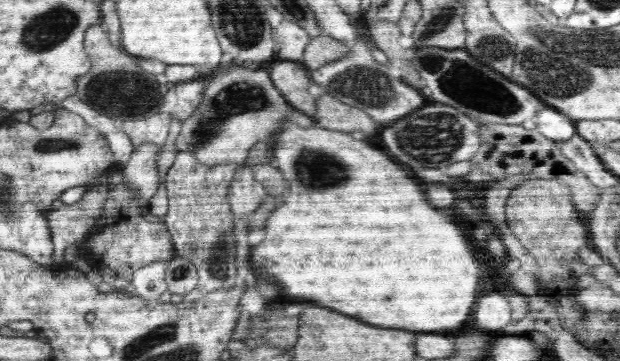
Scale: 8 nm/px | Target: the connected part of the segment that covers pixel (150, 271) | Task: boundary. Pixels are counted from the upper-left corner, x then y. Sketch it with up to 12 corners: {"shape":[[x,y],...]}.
{"shape":[[165,261],[133,272],[131,283],[143,299],[168,291]]}

